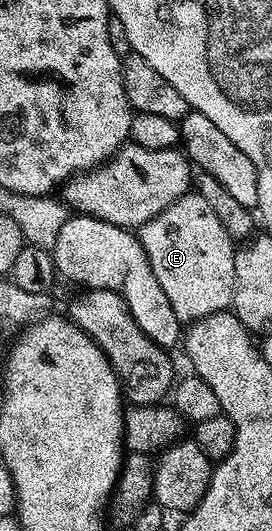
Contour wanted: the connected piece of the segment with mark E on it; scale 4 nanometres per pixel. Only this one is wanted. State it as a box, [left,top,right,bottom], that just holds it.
[138,191,236,324]

